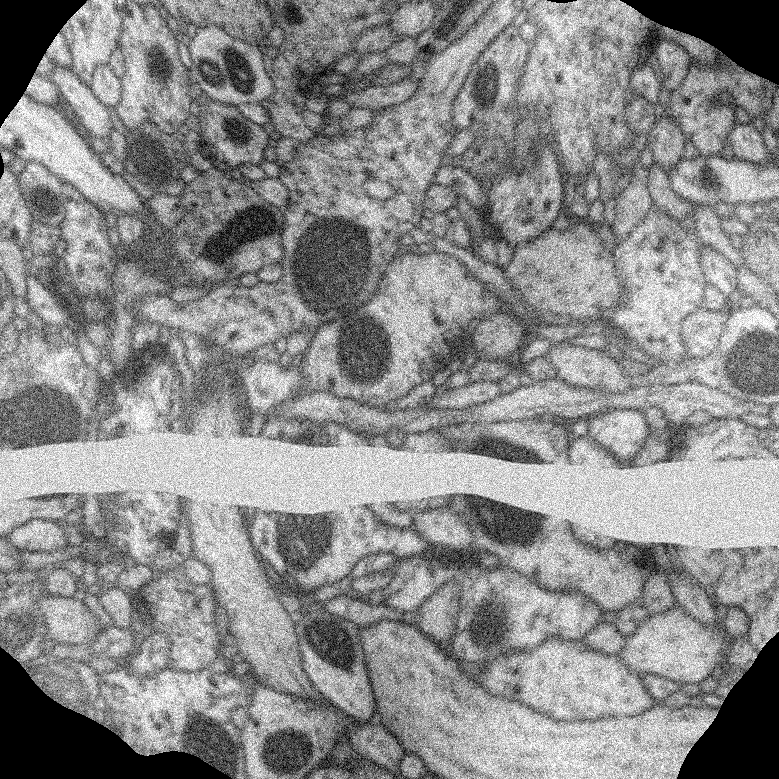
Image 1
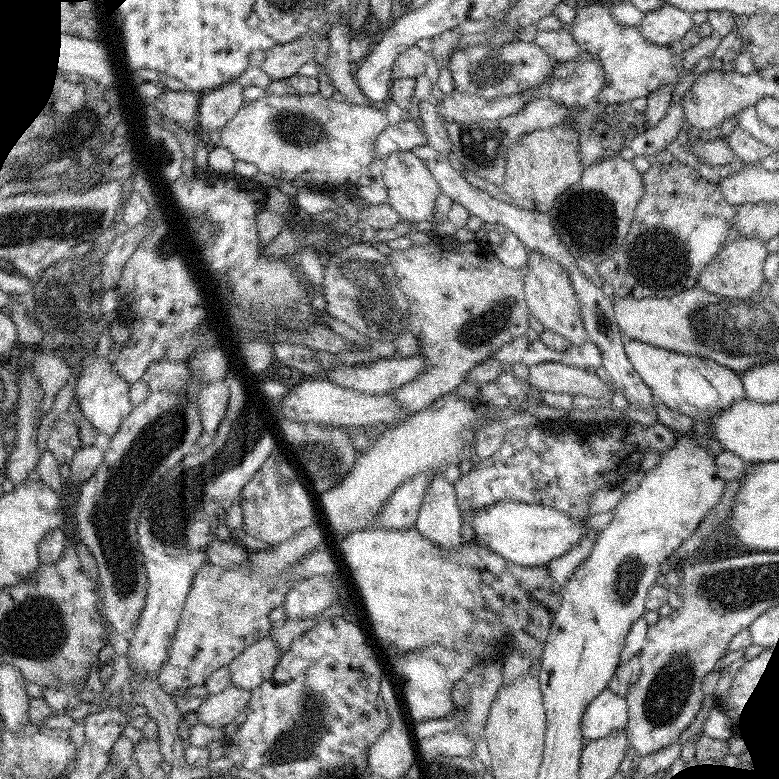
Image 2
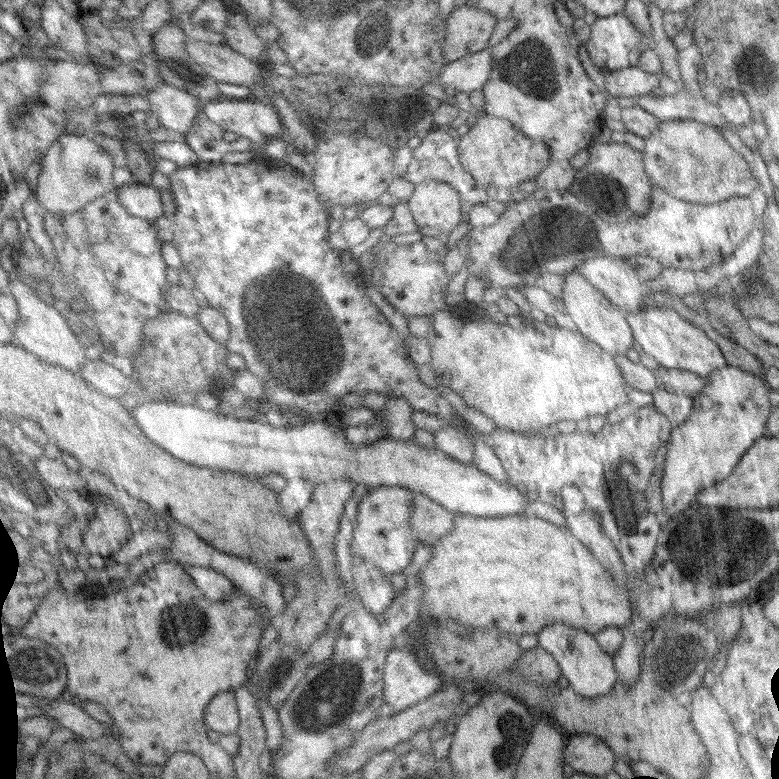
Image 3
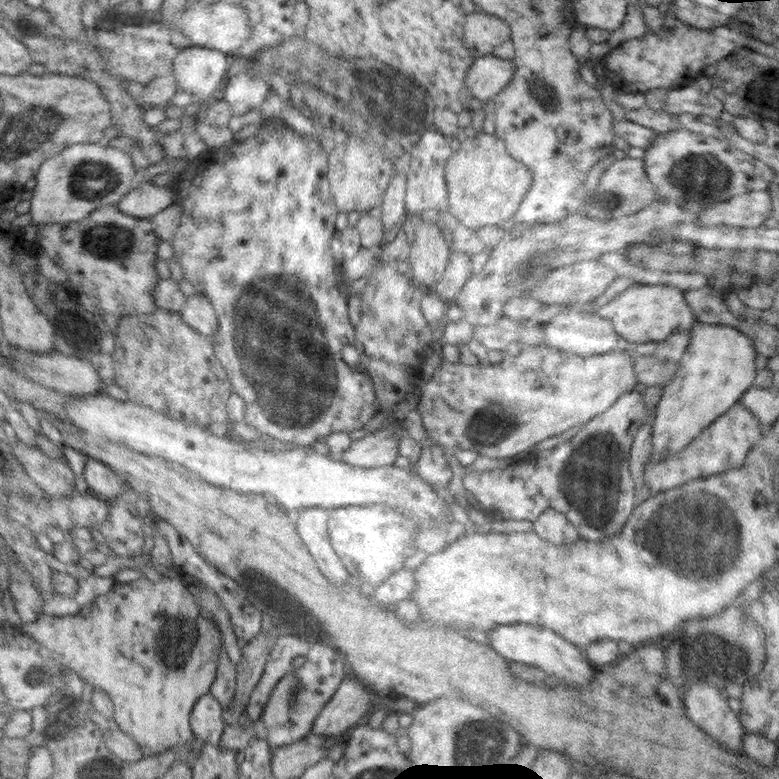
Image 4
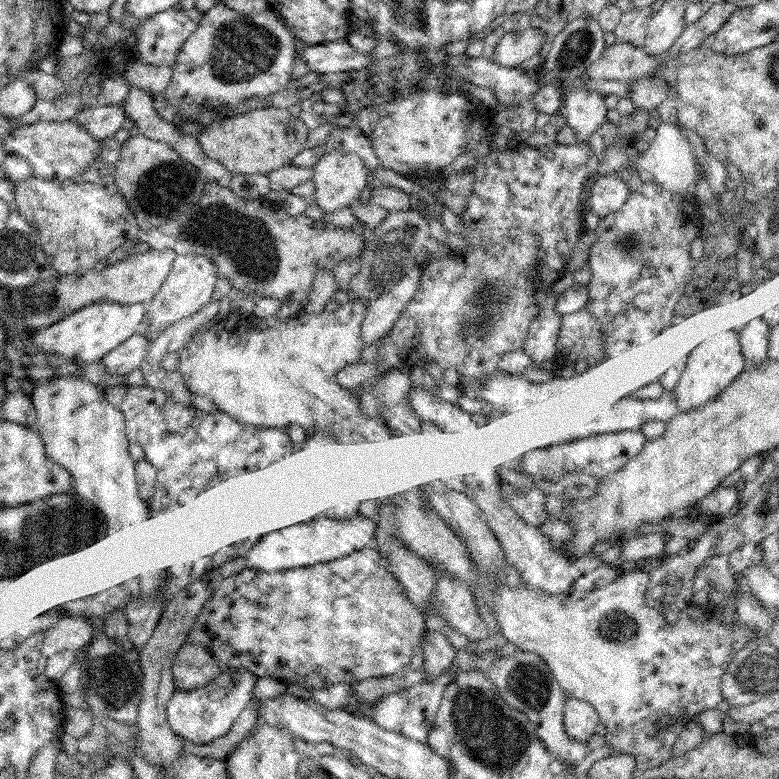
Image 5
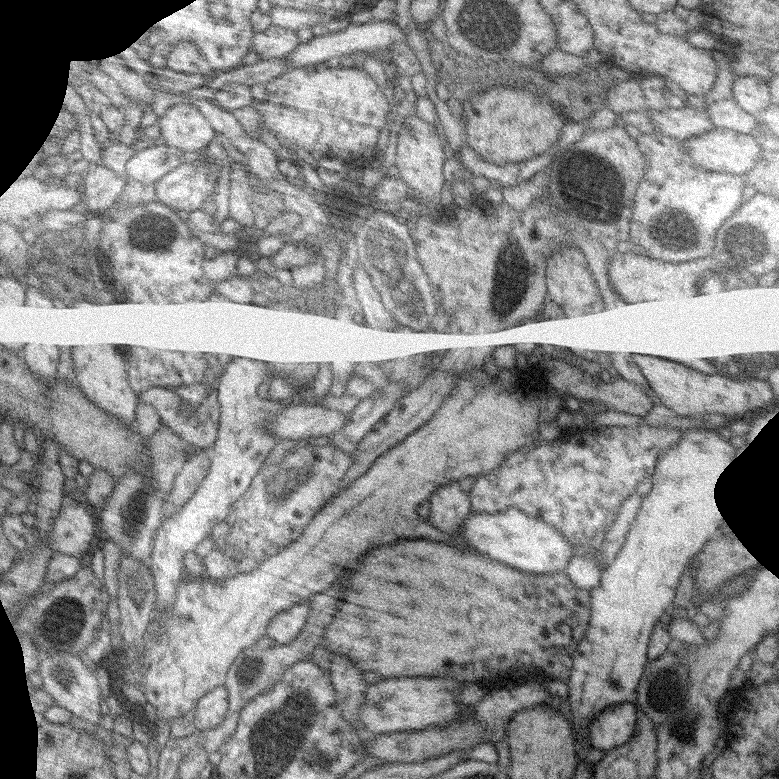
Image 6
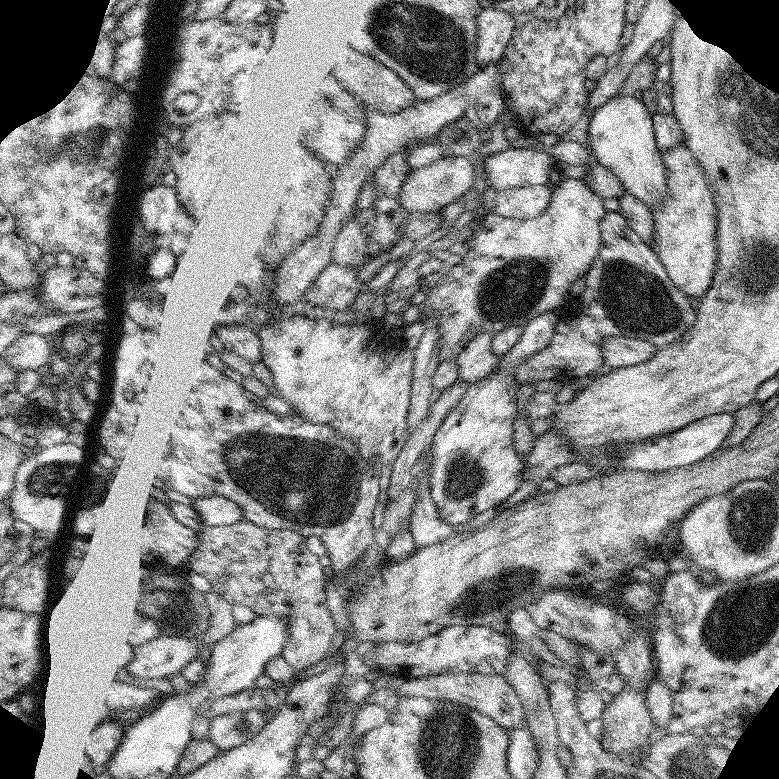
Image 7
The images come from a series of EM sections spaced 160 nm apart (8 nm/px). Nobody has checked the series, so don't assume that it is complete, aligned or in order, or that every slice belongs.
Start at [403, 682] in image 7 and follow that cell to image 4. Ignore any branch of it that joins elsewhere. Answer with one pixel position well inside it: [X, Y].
[223, 689]

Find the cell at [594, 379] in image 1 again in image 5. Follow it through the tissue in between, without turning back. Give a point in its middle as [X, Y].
[138, 278]

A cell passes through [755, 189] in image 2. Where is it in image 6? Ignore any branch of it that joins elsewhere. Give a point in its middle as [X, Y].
[722, 151]

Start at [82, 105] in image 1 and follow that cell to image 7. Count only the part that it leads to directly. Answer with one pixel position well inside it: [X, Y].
[165, 656]

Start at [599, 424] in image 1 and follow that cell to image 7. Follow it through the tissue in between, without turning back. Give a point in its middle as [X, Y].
[516, 167]

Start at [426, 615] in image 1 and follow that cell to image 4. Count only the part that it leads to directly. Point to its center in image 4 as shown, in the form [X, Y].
[550, 524]

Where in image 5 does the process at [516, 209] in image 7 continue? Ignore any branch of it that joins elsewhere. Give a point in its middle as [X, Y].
[191, 284]

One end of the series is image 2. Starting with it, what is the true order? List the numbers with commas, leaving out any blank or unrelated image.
2, 6, 5, 3, 4, 7, 1

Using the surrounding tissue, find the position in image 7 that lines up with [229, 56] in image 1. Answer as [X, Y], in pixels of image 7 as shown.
[36, 489]

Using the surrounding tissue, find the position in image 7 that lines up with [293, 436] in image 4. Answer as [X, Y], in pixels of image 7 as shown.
[361, 511]

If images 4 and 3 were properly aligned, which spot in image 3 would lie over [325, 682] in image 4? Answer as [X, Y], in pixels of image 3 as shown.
[366, 678]

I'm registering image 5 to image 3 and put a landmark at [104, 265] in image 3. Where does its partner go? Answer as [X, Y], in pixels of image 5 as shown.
[654, 264]

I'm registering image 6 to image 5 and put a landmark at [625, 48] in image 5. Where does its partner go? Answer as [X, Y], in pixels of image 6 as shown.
[146, 67]

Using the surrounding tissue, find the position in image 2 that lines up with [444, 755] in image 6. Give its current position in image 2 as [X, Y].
[428, 742]

